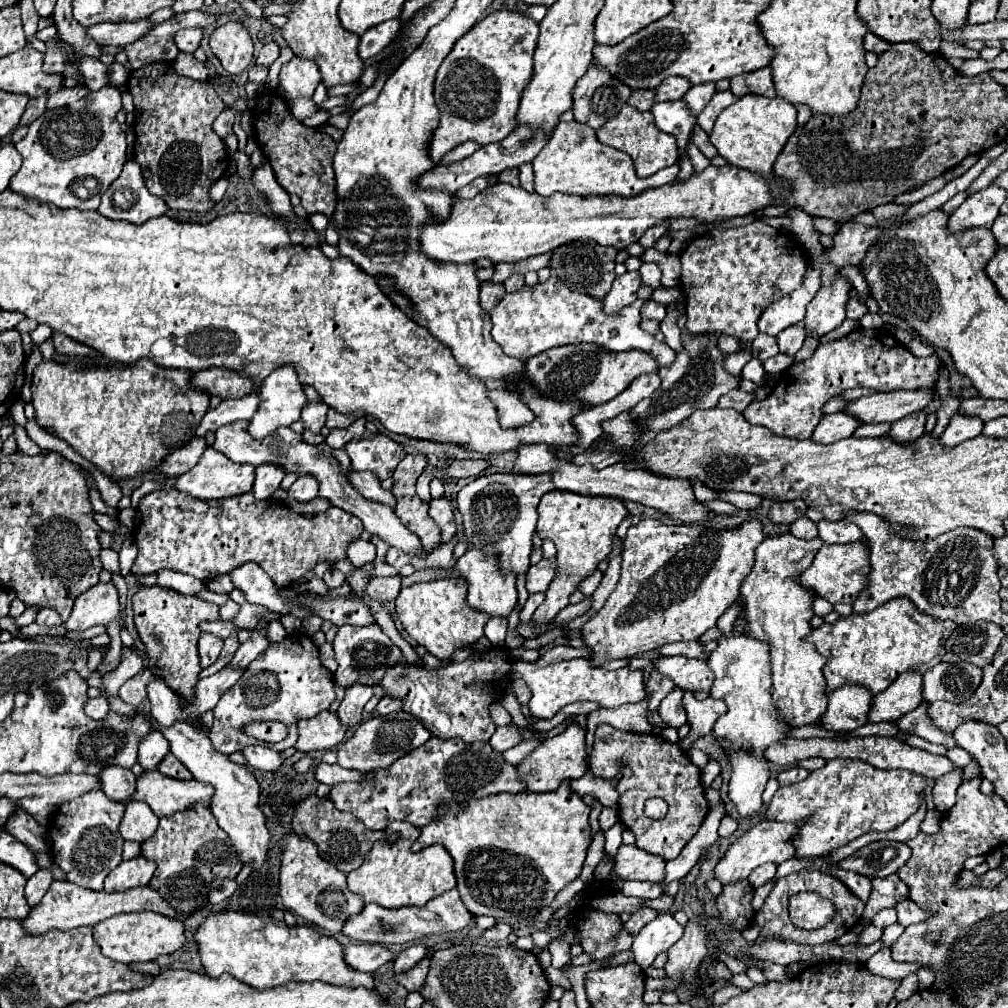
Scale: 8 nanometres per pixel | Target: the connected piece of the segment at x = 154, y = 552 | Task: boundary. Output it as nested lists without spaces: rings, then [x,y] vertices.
[[[178,490],[152,492],[140,500],[138,510],[142,512],[142,524],[138,524],[134,532],[136,544],[140,548],[132,566],[132,574],[136,578],[168,568],[208,582],[220,574],[228,574],[238,564],[252,560],[266,570],[278,588],[288,588],[304,574],[312,572],[318,562],[330,562],[334,566],[338,560],[346,560],[348,546],[360,540],[364,530],[362,522],[342,508],[330,508],[328,512],[322,512],[314,518],[302,518],[302,514],[296,514],[283,502],[274,500],[274,504],[270,504],[268,500],[256,500],[252,492],[234,496],[230,500],[194,500],[192,496],[182,496]]]

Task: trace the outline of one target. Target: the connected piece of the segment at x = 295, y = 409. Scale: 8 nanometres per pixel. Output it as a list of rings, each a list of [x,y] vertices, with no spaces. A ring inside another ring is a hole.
[[[282,366],[260,384],[260,408],[250,420],[250,434],[256,440],[274,434],[282,426],[290,426],[300,420],[300,412],[306,406],[306,394],[294,368]]]

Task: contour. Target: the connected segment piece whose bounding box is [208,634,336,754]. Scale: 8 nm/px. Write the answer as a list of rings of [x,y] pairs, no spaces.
[[[290,634],[282,642],[270,644],[258,660],[254,660],[238,682],[220,696],[214,708],[214,726],[208,734],[216,752],[232,754],[246,744],[256,744],[258,740],[244,734],[244,726],[250,722],[278,720],[288,726],[288,736],[282,742],[266,744],[272,750],[286,750],[296,740],[296,722],[302,718],[312,718],[332,706],[336,700],[334,678],[328,668],[320,662],[320,652],[308,634]]]

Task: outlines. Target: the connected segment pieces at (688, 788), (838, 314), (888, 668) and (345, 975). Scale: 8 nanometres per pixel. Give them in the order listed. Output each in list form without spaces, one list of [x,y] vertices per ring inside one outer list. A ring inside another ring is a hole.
[[[598,724],[590,762],[592,774],[602,780],[614,780],[620,766],[624,766],[622,776],[616,780],[616,790],[620,794],[616,804],[618,818],[628,830],[634,832],[638,848],[664,860],[678,856],[680,848],[684,848],[698,832],[710,810],[704,796],[704,786],[700,782],[700,768],[690,762],[678,744],[672,744],[658,734],[636,734],[618,730],[610,724]],[[654,796],[666,800],[668,804],[668,814],[662,820],[644,816],[644,802]]]
[[[838,274],[838,280],[830,288],[822,288],[818,296],[808,304],[806,312],[806,332],[812,336],[824,336],[830,330],[836,330],[842,326],[846,318],[846,302],[848,302],[848,290],[852,284]]]
[[[890,600],[866,616],[852,614],[848,618],[840,618],[836,624],[814,628],[806,640],[812,642],[826,658],[822,672],[828,682],[828,692],[846,684],[856,684],[878,694],[904,672],[926,674],[932,670],[946,654],[942,644],[944,634],[950,634],[954,628],[954,622],[934,620],[924,612],[918,612],[908,600]]]
[[[227,911],[210,916],[198,928],[196,942],[200,944],[200,958],[208,976],[218,978],[220,974],[230,974],[256,990],[312,980],[322,980],[334,986],[364,986],[374,990],[374,974],[350,968],[344,960],[344,946],[336,938],[324,936],[310,926],[288,928],[284,921],[271,916],[262,918],[244,912]]]

